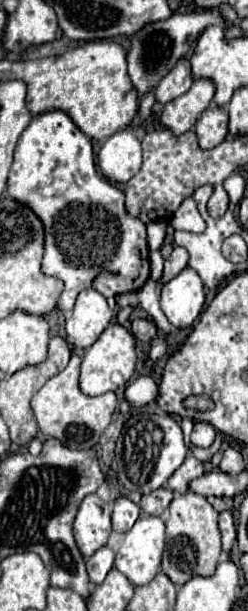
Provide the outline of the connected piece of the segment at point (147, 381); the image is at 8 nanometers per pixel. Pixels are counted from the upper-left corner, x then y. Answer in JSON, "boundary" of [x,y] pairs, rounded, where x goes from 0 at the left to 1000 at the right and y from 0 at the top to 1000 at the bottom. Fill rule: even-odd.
{"boundary":[[[577,610],[536,627],[520,627],[512,637],[504,637],[512,656],[544,666],[577,666],[577,663],[625,656],[633,646],[641,646],[633,643],[633,620],[609,610]]]}

